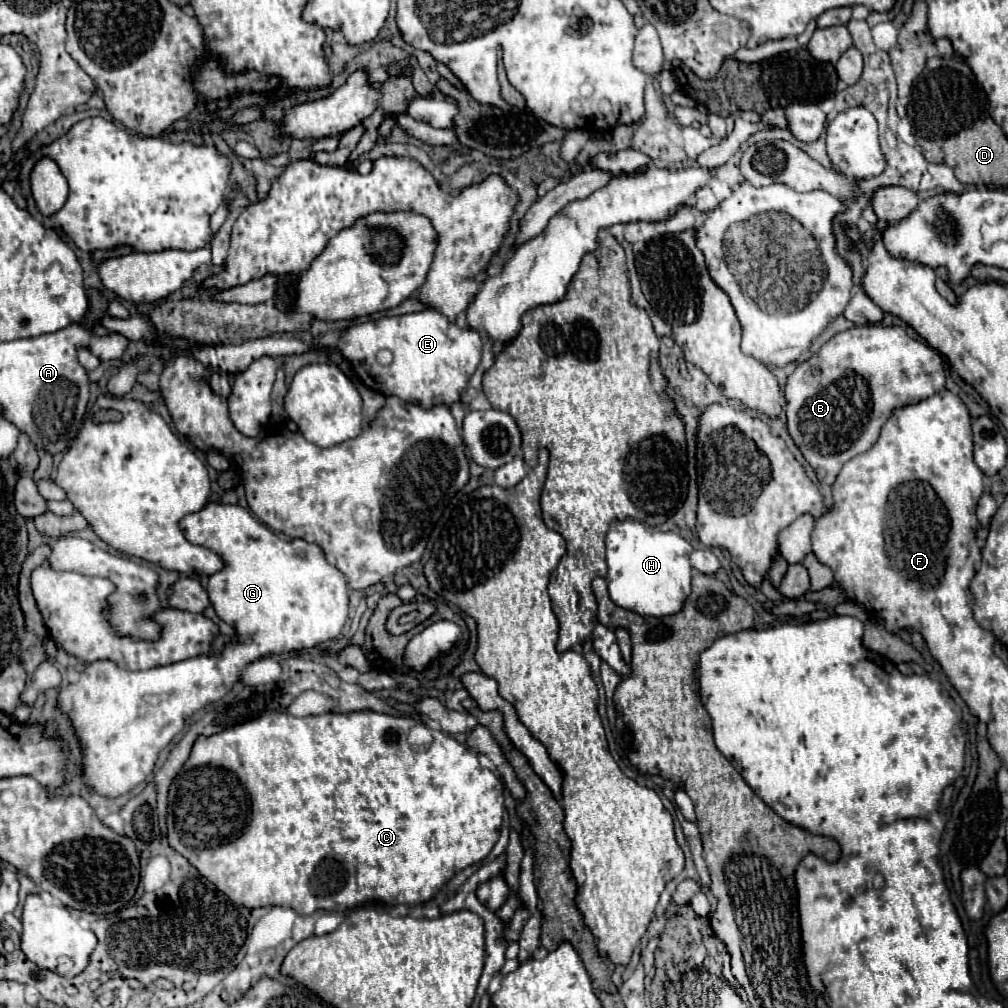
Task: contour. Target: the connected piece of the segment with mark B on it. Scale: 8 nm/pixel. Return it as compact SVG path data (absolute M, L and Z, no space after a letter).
M856 326L832 336L816 354L798 364L786 384L788 432L822 484L834 484L842 466L866 452L880 436L880 428L894 408L920 402L944 388L944 366L940 354L928 344L914 340L900 326Z

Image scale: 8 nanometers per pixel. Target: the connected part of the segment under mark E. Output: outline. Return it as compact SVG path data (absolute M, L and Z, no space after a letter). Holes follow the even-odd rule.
M422 310L352 326L340 338L338 350L348 360L354 374L368 388L384 396L396 396L404 402L422 402L422 406L430 406L430 402L446 402L446 406L452 406L462 400L468 380L480 364L482 336L448 322L436 310ZM380 350L392 352L394 360L390 366L378 364L376 354Z

